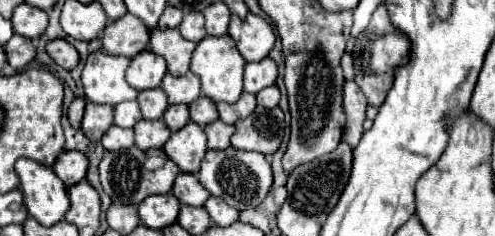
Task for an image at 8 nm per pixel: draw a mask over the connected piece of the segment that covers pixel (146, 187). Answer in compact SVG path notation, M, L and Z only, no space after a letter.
M137 147L131 149L117 149L117 151L107 151L99 163L99 175L101 175L101 185L105 193L113 199L115 205L139 205L145 197L155 195L155 193L169 193L173 187L173 181L179 173L179 167L171 159L165 159L165 163L157 169L147 169L145 155L151 155L151 151L141 151Z

